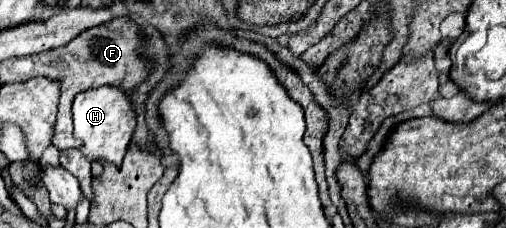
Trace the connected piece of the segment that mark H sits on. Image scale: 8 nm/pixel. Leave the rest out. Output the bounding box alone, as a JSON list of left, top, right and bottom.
[73,85,135,165]

